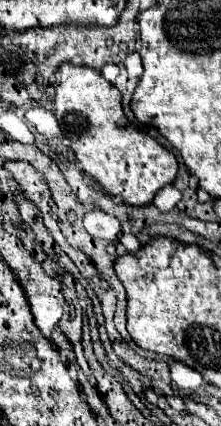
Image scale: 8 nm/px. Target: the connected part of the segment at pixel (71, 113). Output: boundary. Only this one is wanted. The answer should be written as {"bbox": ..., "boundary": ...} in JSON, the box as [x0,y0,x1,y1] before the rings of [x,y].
{"bbox":[53,63,177,205],"boundary":[[[63,63],[53,77],[55,117],[61,133],[69,137],[69,145],[85,173],[89,173],[109,195],[127,205],[147,205],[155,193],[171,183],[177,175],[175,155],[125,119],[119,89],[109,83],[101,71]]]}

